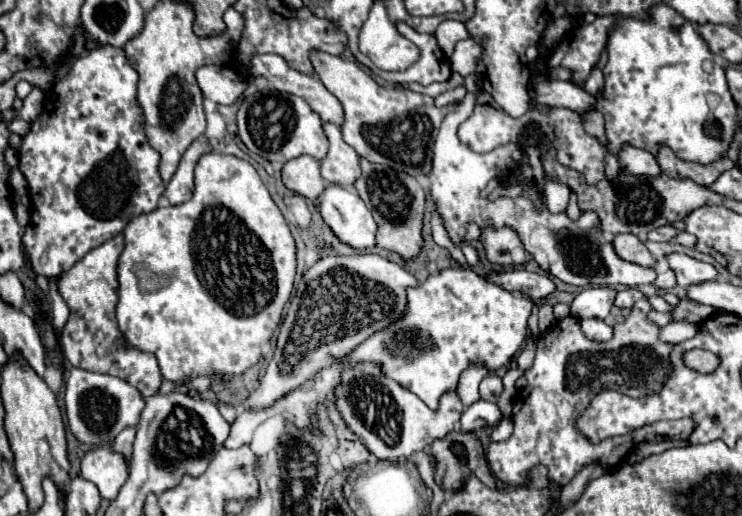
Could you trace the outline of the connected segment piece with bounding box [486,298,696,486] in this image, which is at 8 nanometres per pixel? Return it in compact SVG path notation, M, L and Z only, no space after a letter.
M640 298L632 306L630 316L614 326L612 340L600 344L590 342L582 334L578 320L572 316L556 320L552 324L552 332L548 328L544 334L538 336L534 364L524 374L528 384L522 390L522 398L516 398L514 402L514 432L504 442L492 442L486 454L488 466L500 482L508 486L524 484L528 470L532 470L536 464L544 464L550 470L550 480L562 486L568 484L582 466L594 460L602 460L604 466L612 470L640 442L660 442L660 436L686 440L692 434L692 428L696 428L696 422L692 418L662 420L638 428L636 432L602 440L600 444L592 444L592 440L582 436L576 428L576 420L584 414L590 400L600 390L618 390L626 396L642 398L658 392L670 378L674 366L668 358L674 346L658 338L660 328L646 318L650 310L650 302L646 298Z

